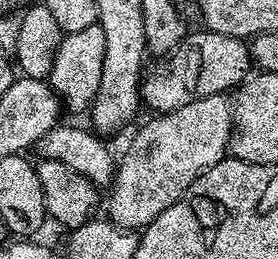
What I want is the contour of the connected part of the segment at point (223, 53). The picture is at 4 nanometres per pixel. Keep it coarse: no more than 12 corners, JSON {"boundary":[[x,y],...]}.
{"boundary":[[187,33],[142,80],[158,114],[233,91],[252,70],[243,39]]}

